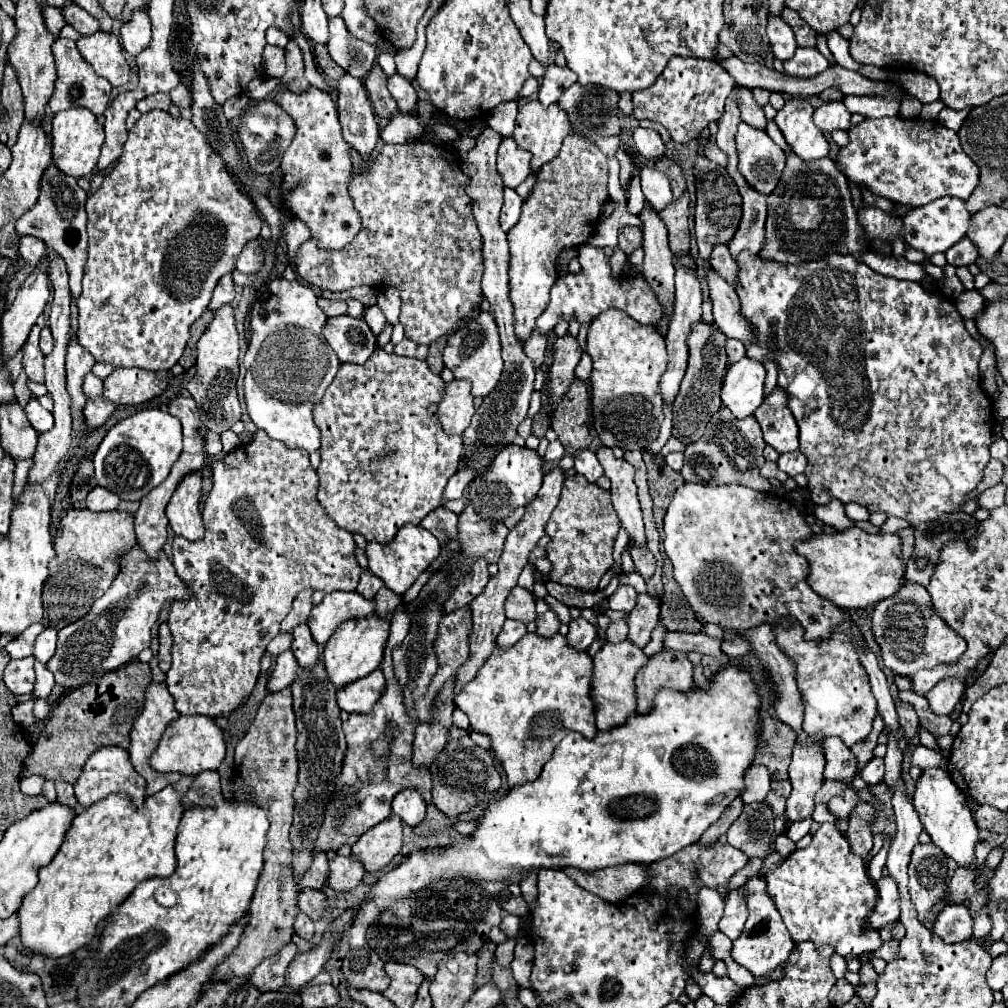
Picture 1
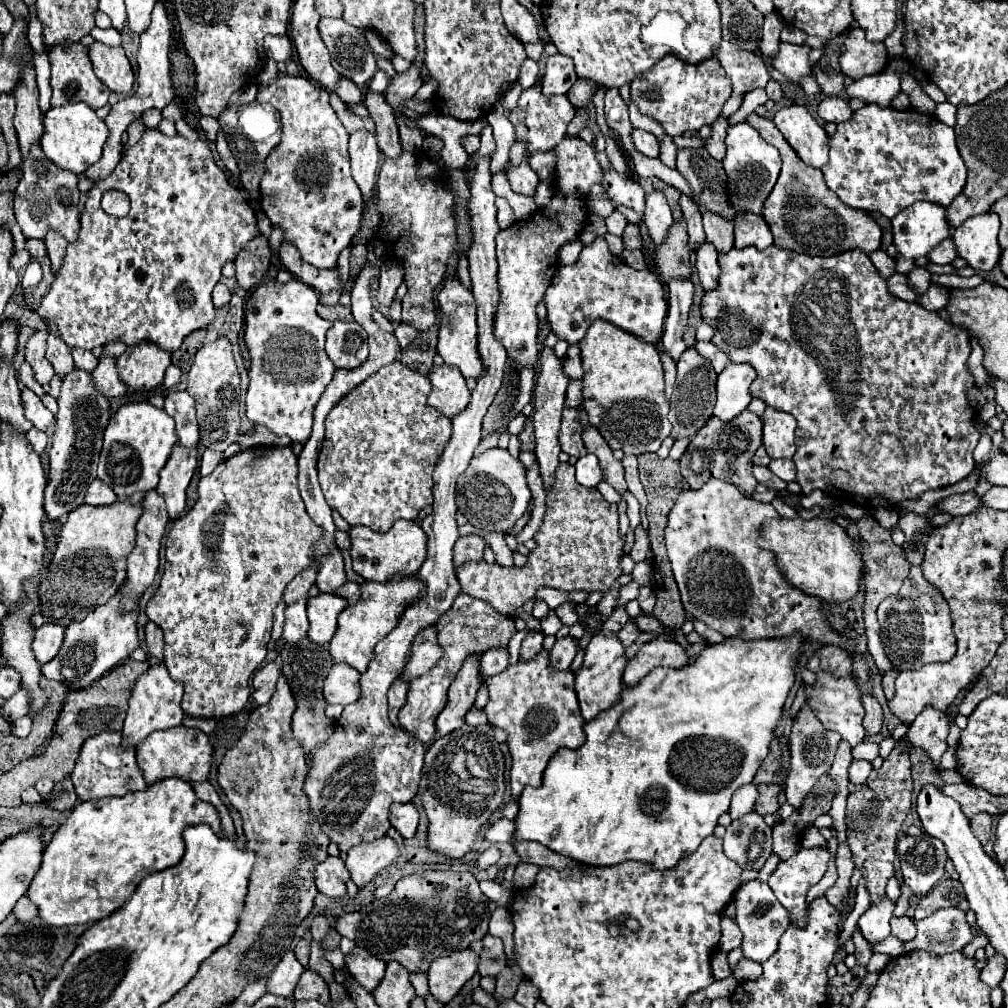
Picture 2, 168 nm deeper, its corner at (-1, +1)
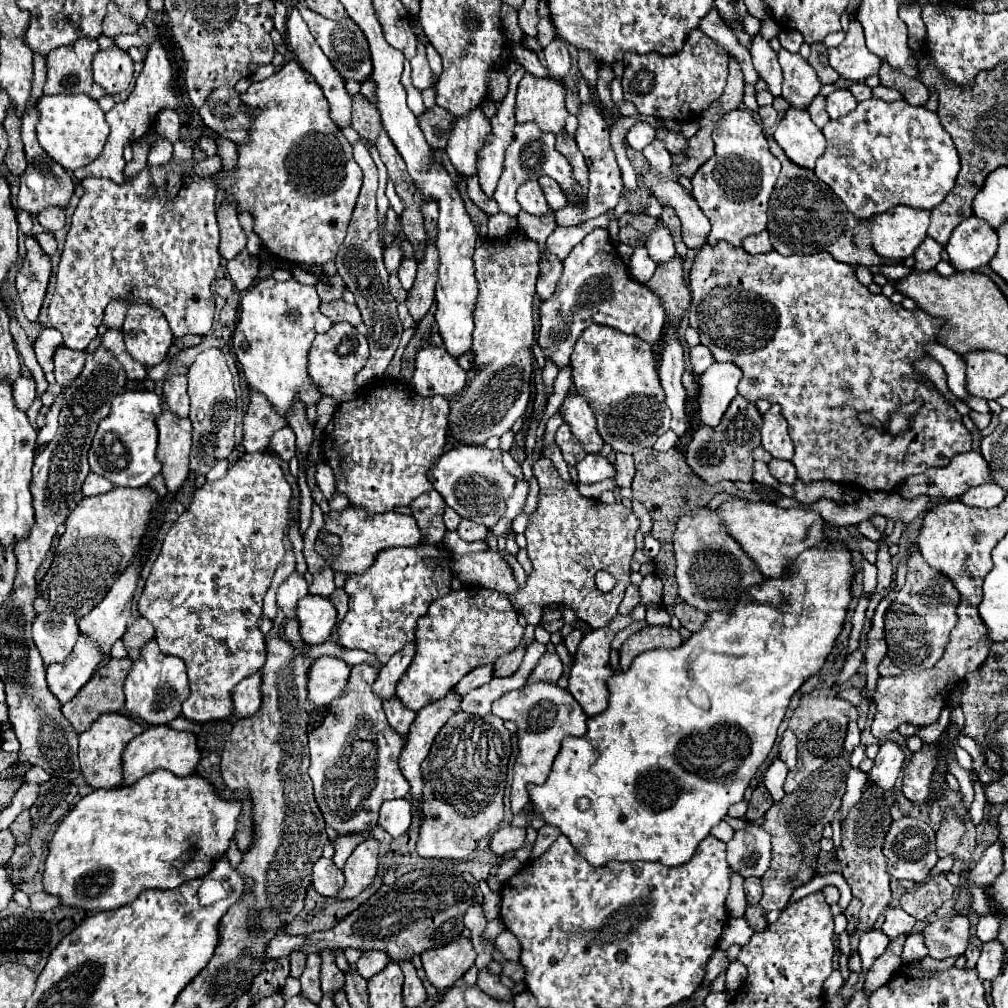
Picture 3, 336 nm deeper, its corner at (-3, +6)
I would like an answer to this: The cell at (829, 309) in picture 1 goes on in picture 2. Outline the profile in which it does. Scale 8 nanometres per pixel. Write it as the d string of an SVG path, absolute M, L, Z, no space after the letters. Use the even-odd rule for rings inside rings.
M755 246L743 250L731 248L727 254L719 254L719 268L721 274L717 288L705 292L701 298L701 318L715 328L711 342L719 346L731 362L745 362L755 368L757 378L753 380L749 394L753 398L761 398L765 404L773 408L791 414L797 420L797 452L793 456L793 462L797 466L797 482L803 494L809 494L811 490L823 490L827 494L845 496L847 500L863 508L897 508L901 502L915 500L919 494L927 490L951 486L967 478L975 470L973 450L979 442L979 432L971 424L975 412L965 398L967 390L973 388L973 376L965 366L971 354L971 344L963 328L947 324L937 312L929 312L917 306L915 302L893 298L887 292L887 280L877 274L867 254L859 254L859 250L849 250L829 258L811 258L807 254L791 254L791 250L781 250L777 246L769 246L761 252L755 250Z

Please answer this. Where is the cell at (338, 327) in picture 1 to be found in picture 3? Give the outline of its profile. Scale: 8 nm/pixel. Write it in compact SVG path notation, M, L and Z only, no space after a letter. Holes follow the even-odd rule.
M333 323L327 333L315 337L311 351L309 351L309 375L321 387L321 391L335 401L347 401L357 395L357 385L353 381L355 373L365 365L369 359L369 347L365 335L361 335L353 325Z

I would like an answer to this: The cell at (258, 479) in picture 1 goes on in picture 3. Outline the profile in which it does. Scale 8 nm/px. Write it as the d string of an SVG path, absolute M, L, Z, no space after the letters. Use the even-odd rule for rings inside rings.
M269 451L245 453L229 467L223 479L199 487L187 511L169 529L139 597L139 613L155 627L159 649L181 657L187 665L191 695L183 703L183 715L191 721L207 723L233 715L233 687L265 665L267 647L259 629L263 597L277 567L285 561L283 537L295 517L291 507L293 491L281 463L281 457Z

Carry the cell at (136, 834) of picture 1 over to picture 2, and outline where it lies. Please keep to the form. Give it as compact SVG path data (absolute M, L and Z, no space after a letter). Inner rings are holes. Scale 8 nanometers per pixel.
M165 778L165 780L159 780L159 782L147 786L147 790L143 790L143 792L127 792L125 796L111 796L111 798L103 798L103 800L87 800L87 802L81 802L79 806L75 806L75 808L71 810L69 818L67 818L67 820L57 828L57 832L53 834L49 846L47 846L45 852L43 852L41 868L39 868L39 872L35 874L35 878L33 878L31 886L29 886L27 896L29 896L31 902L35 902L35 904L39 906L39 916L41 916L47 924L51 924L51 926L69 926L69 924L97 922L97 920L101 920L101 918L107 918L109 914L113 914L115 910L119 910L119 908L125 904L125 900L129 900L129 898L133 896L137 884L139 884L151 870L163 870L163 868L175 866L175 864L183 858L183 848L185 848L183 830L185 830L187 826L195 826L195 824L211 824L211 828L215 830L217 836L223 834L221 822L219 822L219 816L217 816L217 810L215 810L211 804L199 800L199 798L195 796L193 786L191 786L189 782L185 782L185 780L181 780L181 778Z

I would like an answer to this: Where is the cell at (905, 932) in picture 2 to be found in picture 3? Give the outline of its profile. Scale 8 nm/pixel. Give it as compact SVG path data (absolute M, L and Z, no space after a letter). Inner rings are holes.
M895 907L895 909L887 909L885 913L885 923L883 923L883 931L895 939L899 935L909 935L913 929L915 929L915 923L917 919L915 917L909 917L909 913L905 913L903 909Z

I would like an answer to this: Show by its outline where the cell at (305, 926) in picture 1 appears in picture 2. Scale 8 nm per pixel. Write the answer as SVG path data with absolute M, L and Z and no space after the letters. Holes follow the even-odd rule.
M305 932L303 934L303 938L297 942L297 946L295 946L295 958L303 964L303 968L307 968L307 962L309 962L309 946L311 946L311 934L309 932Z

